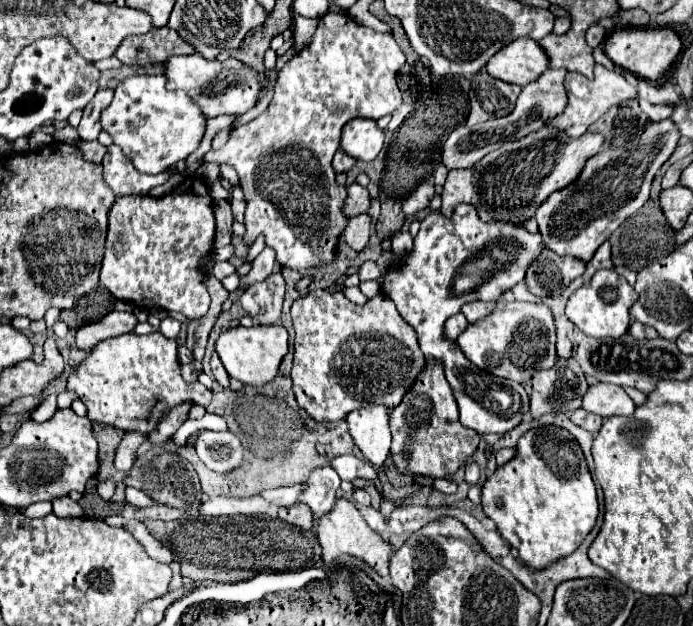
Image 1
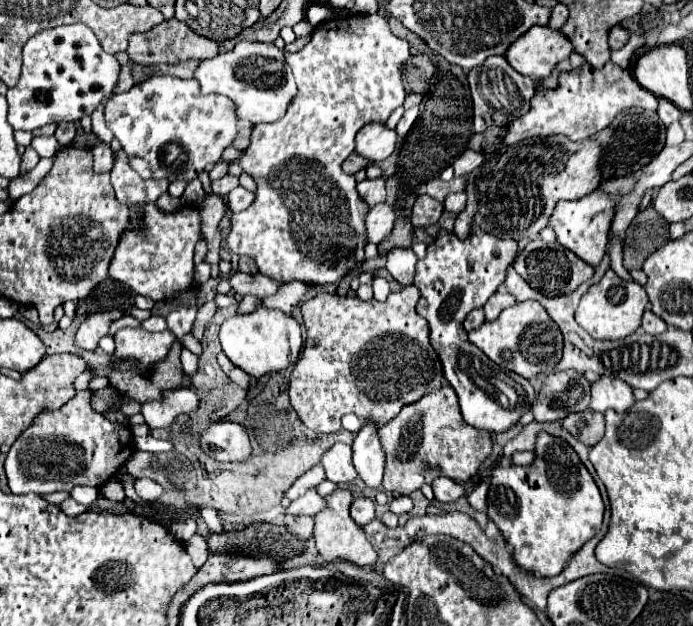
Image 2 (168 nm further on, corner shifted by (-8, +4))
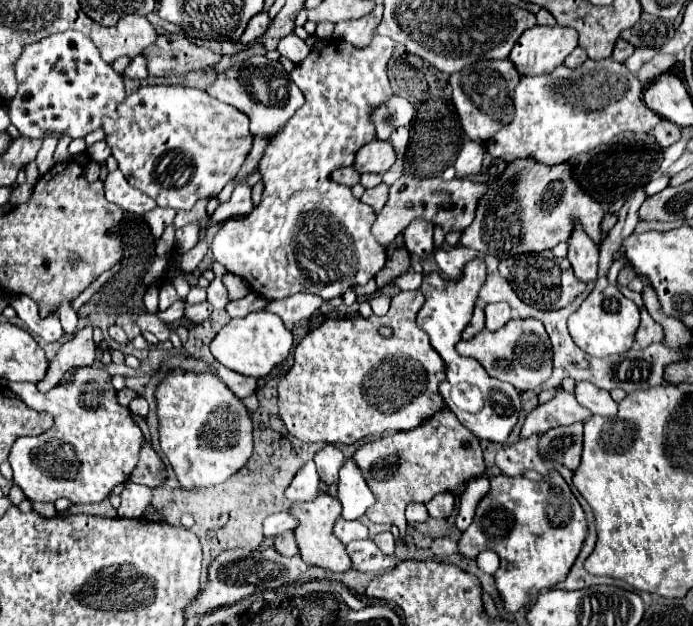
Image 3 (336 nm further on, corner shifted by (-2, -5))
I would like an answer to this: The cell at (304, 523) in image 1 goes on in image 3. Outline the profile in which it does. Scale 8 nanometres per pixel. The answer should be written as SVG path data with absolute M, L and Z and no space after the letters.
M292 531L276 537L276 539L272 541L272 547L274 547L280 555L296 555L296 553L298 553L298 547L296 547L294 533L292 533Z

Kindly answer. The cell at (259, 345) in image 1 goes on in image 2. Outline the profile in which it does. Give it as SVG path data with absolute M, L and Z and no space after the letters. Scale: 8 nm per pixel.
M258 308L250 314L238 314L226 320L220 328L220 344L232 364L252 378L262 378L264 374L282 372L296 362L302 348L302 332L292 316L278 310L272 312L268 308Z

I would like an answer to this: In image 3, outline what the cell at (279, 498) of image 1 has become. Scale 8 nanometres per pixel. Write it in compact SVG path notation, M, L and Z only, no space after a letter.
M308 461L306 465L302 465L296 473L296 477L292 479L292 483L286 489L286 499L290 503L302 503L302 501L312 501L312 497L318 495L318 485L320 485L320 477L316 473L316 465L314 461Z

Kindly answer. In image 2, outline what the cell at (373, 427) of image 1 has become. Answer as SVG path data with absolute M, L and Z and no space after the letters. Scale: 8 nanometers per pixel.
M366 420L362 424L352 444L352 450L354 450L354 468L358 470L358 476L366 482L366 486L378 488L384 476L386 454L382 452L382 442L378 440L378 426L374 422Z

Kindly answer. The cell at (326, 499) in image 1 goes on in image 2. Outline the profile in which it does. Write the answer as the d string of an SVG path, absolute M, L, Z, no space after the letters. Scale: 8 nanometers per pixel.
M310 488L302 498L290 502L288 508L286 508L286 512L288 512L288 514L296 514L296 516L298 516L298 514L314 516L314 514L318 514L322 508L326 508L326 498L320 496L316 488Z

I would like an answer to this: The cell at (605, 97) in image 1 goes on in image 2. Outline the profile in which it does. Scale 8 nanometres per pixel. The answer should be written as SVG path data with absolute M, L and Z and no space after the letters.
M606 62L600 70L594 70L590 64L584 64L578 70L562 72L558 90L536 92L536 96L532 98L530 112L510 124L510 132L504 138L504 144L516 144L524 138L554 134L564 134L570 140L584 140L606 128L618 112L630 106L654 110L658 102L652 92L648 92L636 82L630 70L624 70L612 62Z

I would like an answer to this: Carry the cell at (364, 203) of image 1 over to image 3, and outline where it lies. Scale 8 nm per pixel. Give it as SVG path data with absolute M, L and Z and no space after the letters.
M380 183L378 187L366 189L366 191L364 191L364 195L360 197L360 201L362 201L362 203L366 203L366 205L370 205L370 207L378 213L378 211L386 205L386 201L388 201L388 185Z

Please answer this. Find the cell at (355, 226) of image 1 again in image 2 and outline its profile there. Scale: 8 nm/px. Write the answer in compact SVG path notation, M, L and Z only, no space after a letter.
M378 204L372 206L366 214L366 242L378 244L382 242L394 224L394 210L388 204Z

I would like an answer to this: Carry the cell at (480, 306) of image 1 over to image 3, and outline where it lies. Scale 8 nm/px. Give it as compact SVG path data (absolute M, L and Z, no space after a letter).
M490 303L484 307L486 311L486 329L496 331L504 327L510 319L510 307L506 303Z

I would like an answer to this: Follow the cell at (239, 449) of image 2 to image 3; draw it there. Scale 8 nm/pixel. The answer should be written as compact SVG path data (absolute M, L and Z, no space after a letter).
M214 363L204 373L170 369L154 393L158 407L160 447L168 457L182 489L212 487L224 483L244 467L252 455L252 419L246 405L224 381L218 379Z

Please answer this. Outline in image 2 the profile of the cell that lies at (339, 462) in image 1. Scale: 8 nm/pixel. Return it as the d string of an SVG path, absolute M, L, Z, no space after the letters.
M334 444L322 456L322 466L326 470L326 478L336 484L352 482L358 476L356 468L352 464L352 448L346 444Z

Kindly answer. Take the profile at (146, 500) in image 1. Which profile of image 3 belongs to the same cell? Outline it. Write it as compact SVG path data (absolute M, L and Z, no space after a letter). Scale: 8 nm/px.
M128 479L124 483L124 489L122 489L120 497L122 497L122 505L118 507L118 517L140 519L142 513L144 513L144 509L152 501L152 489Z

